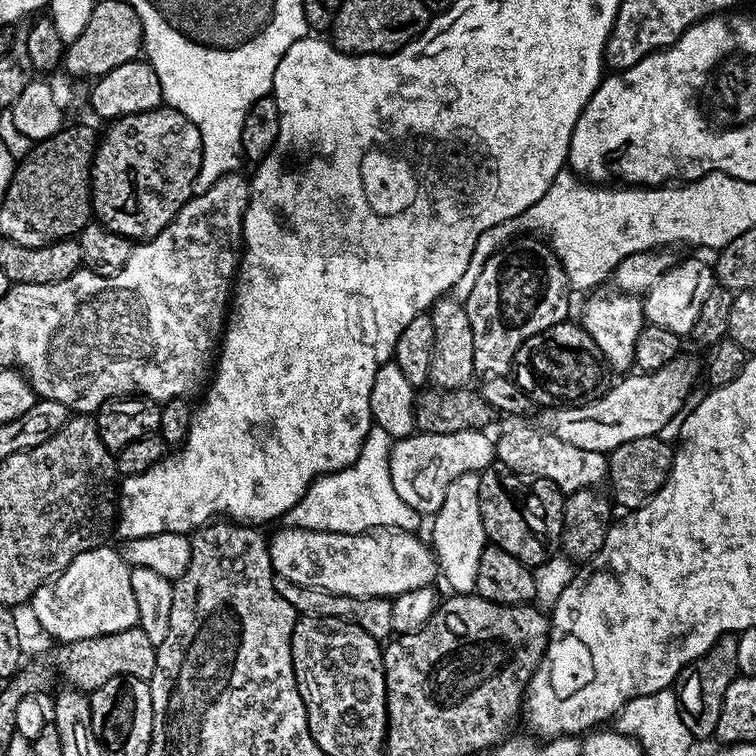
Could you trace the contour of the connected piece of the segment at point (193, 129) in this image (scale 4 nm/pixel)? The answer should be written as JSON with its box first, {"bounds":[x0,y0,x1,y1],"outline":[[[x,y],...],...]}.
{"bounds":[90,106,202,242],"outline":[[[161,106],[150,110],[149,112],[139,112],[138,114],[130,114],[129,116],[120,116],[117,120],[111,121],[107,125],[108,128],[99,137],[96,150],[92,158],[92,167],[90,169],[90,183],[92,186],[92,214],[93,217],[104,227],[109,228],[114,234],[126,236],[133,242],[143,242],[151,237],[156,236],[169,224],[174,217],[182,210],[182,206],[186,201],[192,199],[194,193],[194,178],[198,178],[198,170],[202,166],[202,138],[198,126],[194,126],[194,122],[190,122],[190,118],[186,118],[186,114],[182,114],[178,110]]]}

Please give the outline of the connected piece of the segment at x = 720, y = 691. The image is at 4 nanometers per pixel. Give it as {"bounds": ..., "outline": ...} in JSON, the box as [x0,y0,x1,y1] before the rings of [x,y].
{"bounds":[674,634,738,742],"outline":[[[725,634],[719,636],[696,660],[691,660],[676,678],[674,685],[677,706],[680,708],[683,725],[692,735],[693,741],[700,742],[709,736],[715,737],[718,726],[718,714],[722,710],[722,702],[726,690],[736,679],[738,673],[738,639],[735,635]]]}

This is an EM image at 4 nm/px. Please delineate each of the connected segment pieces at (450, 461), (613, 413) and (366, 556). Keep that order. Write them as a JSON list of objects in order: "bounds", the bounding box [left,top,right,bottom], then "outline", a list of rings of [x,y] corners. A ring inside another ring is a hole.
[{"bounds":[390,430,494,514],"outline":[[[462,430],[458,434],[430,434],[422,432],[401,436],[390,450],[390,482],[398,490],[398,498],[416,512],[434,514],[446,498],[446,490],[454,478],[462,474],[481,473],[494,460],[494,440],[487,431]]]},{"bounds":[538,354,699,454],"outline":[[[680,354],[654,372],[634,372],[618,383],[615,381],[593,403],[568,408],[547,407],[541,411],[538,424],[570,446],[607,454],[624,442],[659,435],[670,418],[683,411],[681,408],[699,374],[699,361]]]},{"bounds":[266,526,437,598],"outline":[[[280,526],[272,537],[267,537],[266,543],[273,573],[298,586],[324,588],[354,598],[395,598],[406,594],[406,590],[429,587],[432,579],[437,579],[436,557],[418,537],[395,530],[319,532]]]}]

